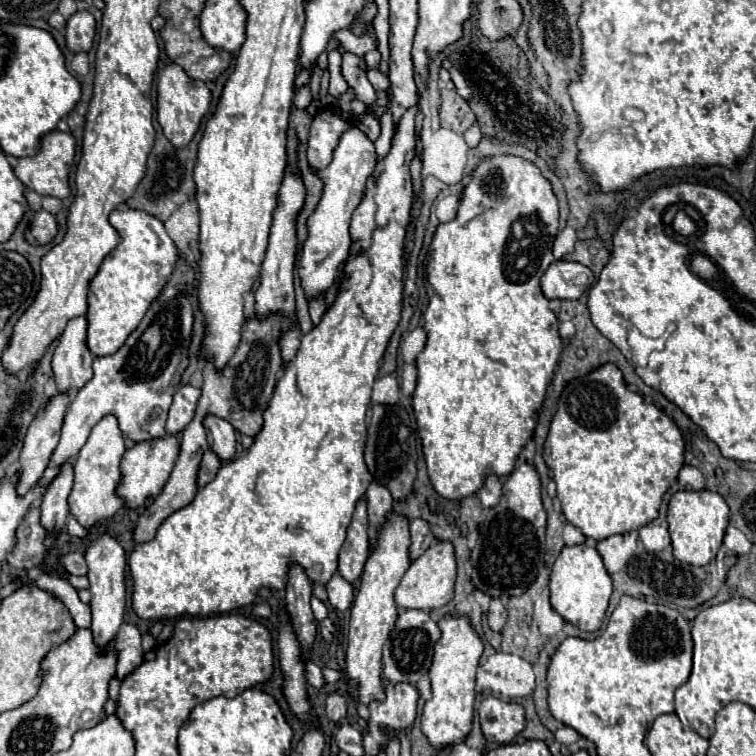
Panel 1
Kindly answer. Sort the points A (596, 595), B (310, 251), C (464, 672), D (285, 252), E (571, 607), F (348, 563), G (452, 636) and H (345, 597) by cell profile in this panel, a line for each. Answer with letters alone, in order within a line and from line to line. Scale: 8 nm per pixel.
A E
B
C G
D
F
H

